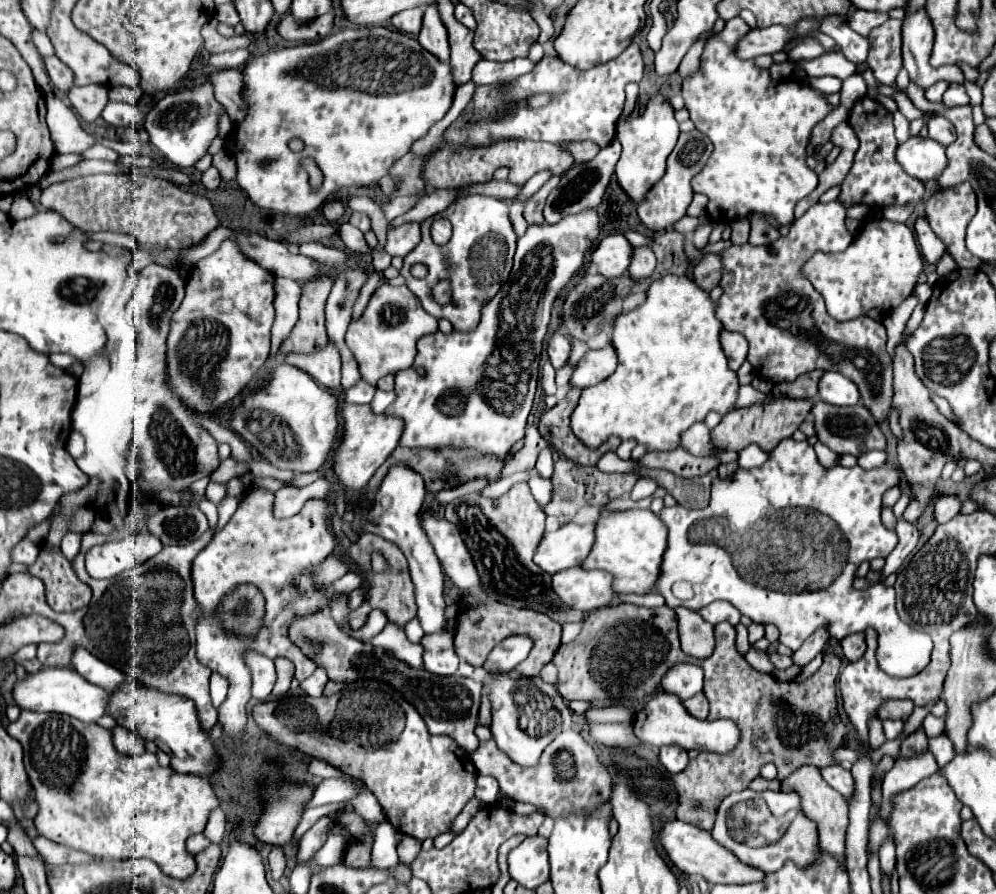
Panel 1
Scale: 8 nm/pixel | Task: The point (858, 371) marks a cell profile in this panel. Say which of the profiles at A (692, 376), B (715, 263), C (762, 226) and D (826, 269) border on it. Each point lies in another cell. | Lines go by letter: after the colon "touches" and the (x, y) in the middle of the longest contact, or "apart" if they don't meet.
A: touches (717, 315)
B: touches (722, 267)
C: touches (763, 244)
D: touches (818, 289)

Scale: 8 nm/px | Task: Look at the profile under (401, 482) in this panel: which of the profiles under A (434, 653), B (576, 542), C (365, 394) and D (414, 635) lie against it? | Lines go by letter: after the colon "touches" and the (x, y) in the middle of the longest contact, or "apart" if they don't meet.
A: touches (435, 631)
B: apart
C: apart
D: touches (420, 624)

